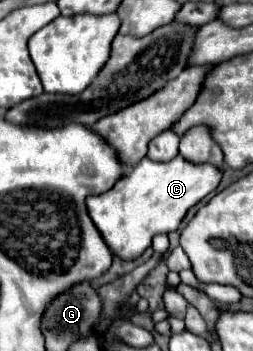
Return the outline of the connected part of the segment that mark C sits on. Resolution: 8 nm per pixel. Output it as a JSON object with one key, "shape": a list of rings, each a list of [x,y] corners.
{"shape":[[[181,154],[171,162],[153,162],[143,158],[111,190],[87,198],[89,216],[105,238],[107,246],[123,260],[139,258],[151,246],[155,234],[169,234],[179,228],[187,210],[199,204],[221,182],[223,170],[213,164],[191,164]]]}

